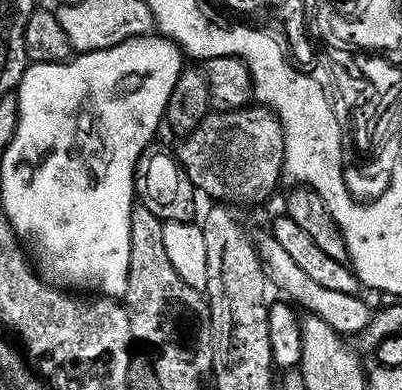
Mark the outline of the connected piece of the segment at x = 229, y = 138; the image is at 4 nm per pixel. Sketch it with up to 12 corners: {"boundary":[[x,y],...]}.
{"boundary":[[270,108],[211,114],[180,167],[214,201],[265,204],[286,175]]}

